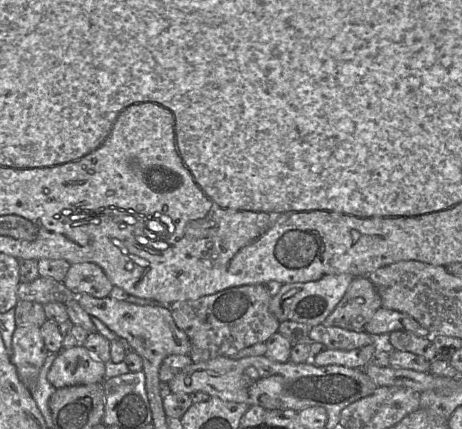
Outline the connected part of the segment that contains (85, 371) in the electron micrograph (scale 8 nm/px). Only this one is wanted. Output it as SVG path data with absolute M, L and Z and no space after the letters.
M83 346L62 349L56 354L47 380L56 389L103 382L105 363L97 360Z

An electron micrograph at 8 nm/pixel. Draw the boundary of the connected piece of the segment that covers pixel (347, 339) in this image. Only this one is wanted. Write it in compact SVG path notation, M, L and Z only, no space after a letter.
M323 323L309 329L309 341L322 343L326 349L354 350L375 343L375 337L365 331L355 332Z

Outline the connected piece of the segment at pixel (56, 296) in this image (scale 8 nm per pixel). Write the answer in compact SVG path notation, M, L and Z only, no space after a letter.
M42 276L30 283L20 282L17 296L19 300L33 301L42 305L52 302L65 304L68 300L75 297L63 282Z

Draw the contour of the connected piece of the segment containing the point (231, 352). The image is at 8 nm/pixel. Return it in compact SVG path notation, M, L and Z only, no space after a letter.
M263 284L230 287L195 300L177 301L169 311L176 326L189 338L190 358L199 363L217 357L233 357L242 349L266 342L278 332L279 320L270 311L272 296Z

